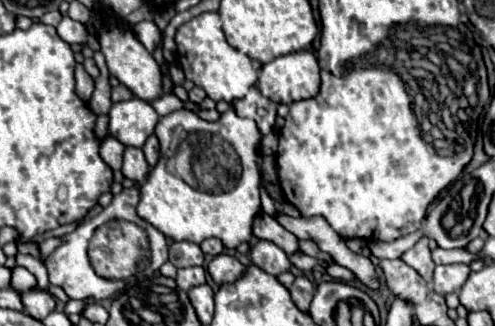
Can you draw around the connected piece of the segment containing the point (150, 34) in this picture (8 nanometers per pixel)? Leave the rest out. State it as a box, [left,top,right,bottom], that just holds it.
[134,20,160,48]

